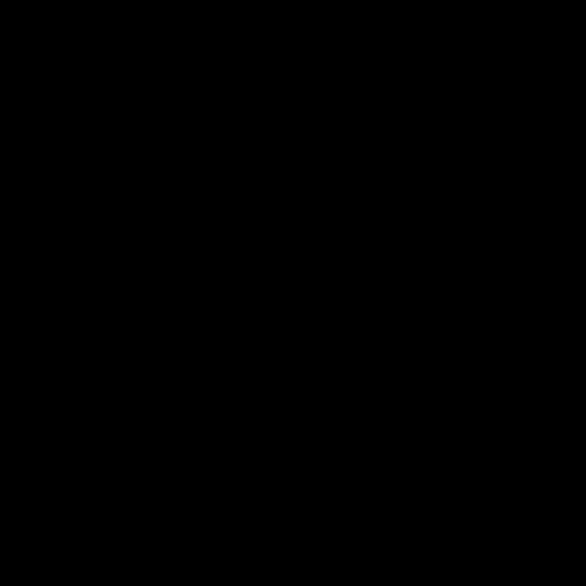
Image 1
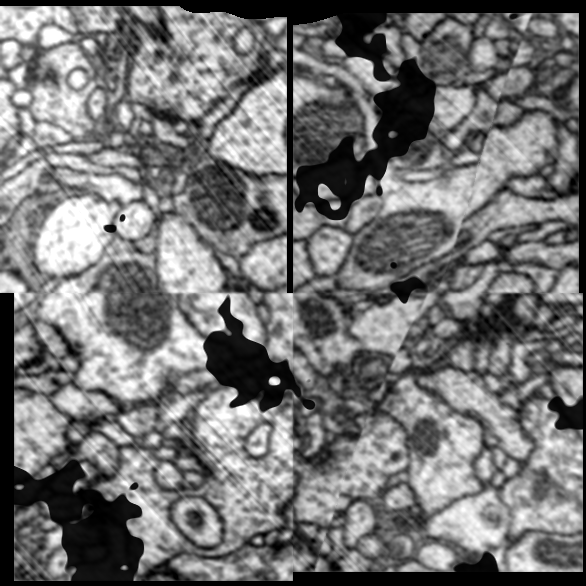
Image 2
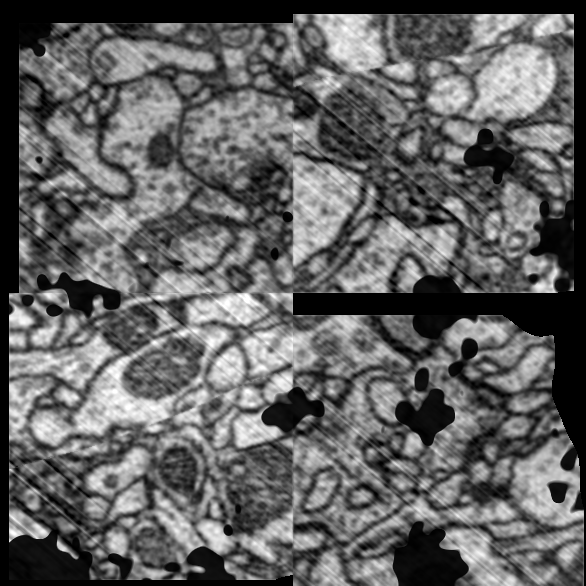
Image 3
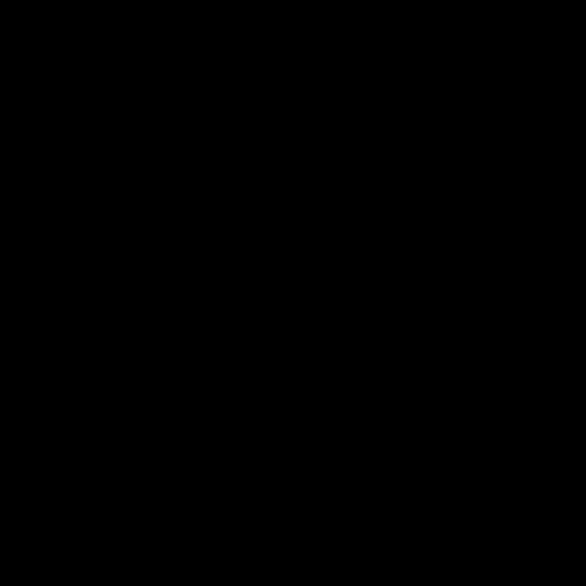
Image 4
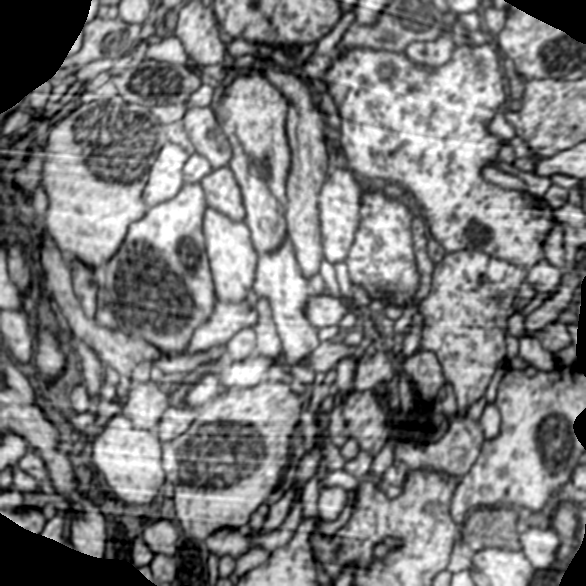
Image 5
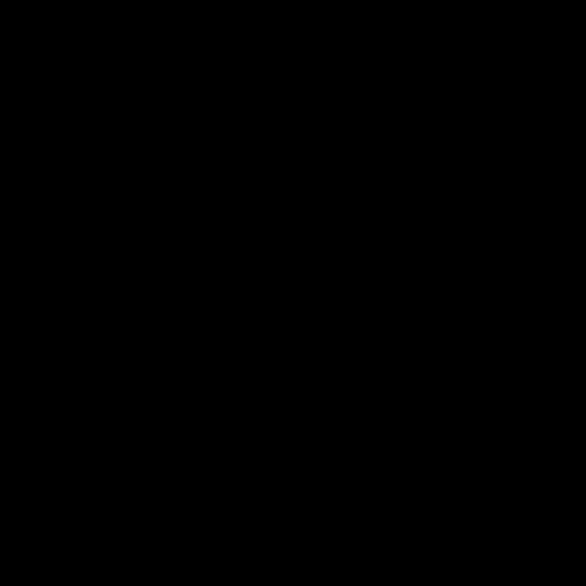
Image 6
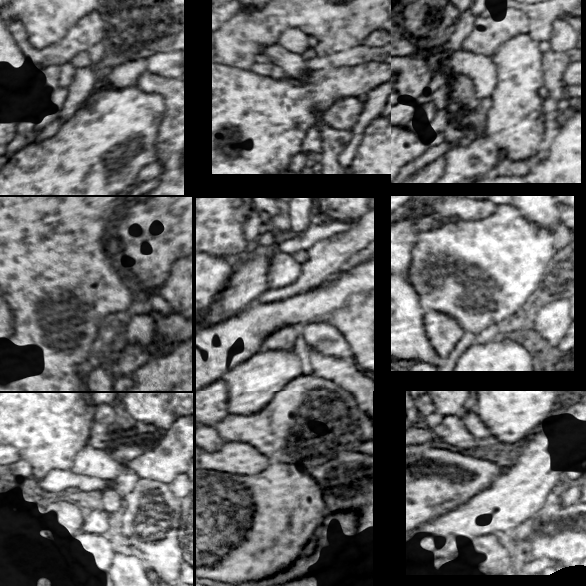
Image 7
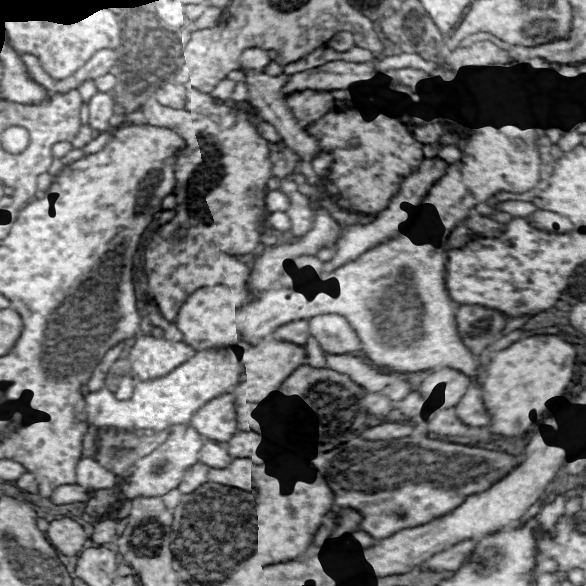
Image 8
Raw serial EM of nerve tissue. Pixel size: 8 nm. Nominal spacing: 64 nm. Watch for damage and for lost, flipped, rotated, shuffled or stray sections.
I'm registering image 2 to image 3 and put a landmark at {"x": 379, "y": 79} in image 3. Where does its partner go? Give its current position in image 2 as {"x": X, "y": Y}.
{"x": 193, "y": 236}

